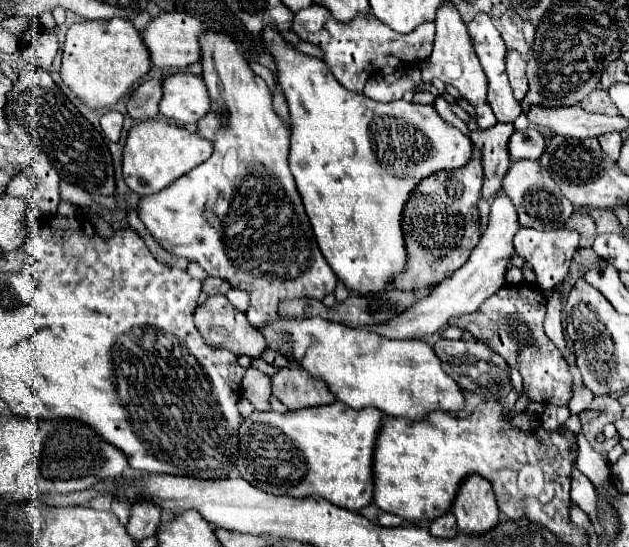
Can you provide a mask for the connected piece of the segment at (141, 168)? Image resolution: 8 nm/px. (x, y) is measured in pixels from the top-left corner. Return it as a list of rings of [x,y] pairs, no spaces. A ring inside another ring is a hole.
[[[159,119],[141,121],[131,127],[123,147],[123,179],[127,187],[137,195],[155,195],[193,167],[207,161],[211,157],[211,151],[213,147],[209,141],[201,139],[195,133],[189,133],[187,129],[169,125],[167,121]]]

